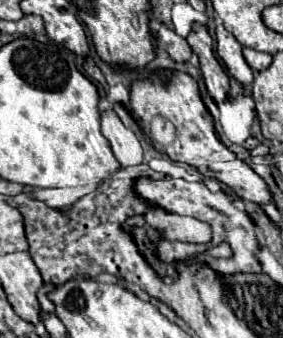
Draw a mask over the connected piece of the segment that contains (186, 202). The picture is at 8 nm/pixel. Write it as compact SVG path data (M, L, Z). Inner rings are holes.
M139 176L135 180L135 192L151 206L159 206L159 208L173 212L173 214L179 214L179 216L193 216L193 218L205 220L213 228L213 240L205 248L217 246L223 240L229 242L233 256L225 258L225 260L209 262L209 268L213 268L217 276L231 276L231 274L241 274L241 272L249 272L249 274L261 272L261 264L257 260L259 240L255 236L255 224L251 222L251 218L245 212L241 212L233 206L233 202L227 198L225 192L211 192L203 182L153 180L149 176Z

